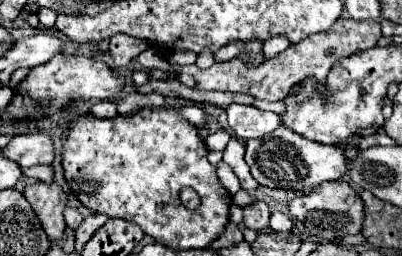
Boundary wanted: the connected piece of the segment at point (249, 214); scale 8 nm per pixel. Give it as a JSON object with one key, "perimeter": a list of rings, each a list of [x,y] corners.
{"perimeter":[[[258,202],[254,206],[244,208],[244,224],[256,232],[264,232],[270,222],[270,210],[266,202]]]}

